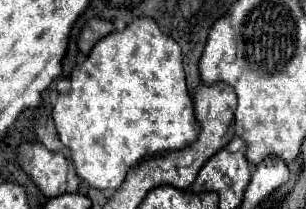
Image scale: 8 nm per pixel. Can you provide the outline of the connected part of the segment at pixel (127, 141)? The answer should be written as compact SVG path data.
M137 18L123 32L105 36L93 46L87 60L71 72L71 92L59 94L53 106L53 120L61 142L71 150L79 178L97 190L117 190L127 170L141 158L165 150L179 150L197 140L199 126L185 84L179 44L163 34L153 18Z

